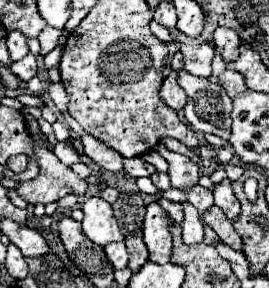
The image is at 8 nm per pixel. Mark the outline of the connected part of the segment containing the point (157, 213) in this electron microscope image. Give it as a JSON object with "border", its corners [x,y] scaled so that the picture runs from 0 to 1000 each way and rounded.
{"border":[[[558,705],[543,719],[535,760],[535,844],[550,858],[550,906],[617,920],[632,906],[639,823],[625,802],[625,747],[587,705]]]}

